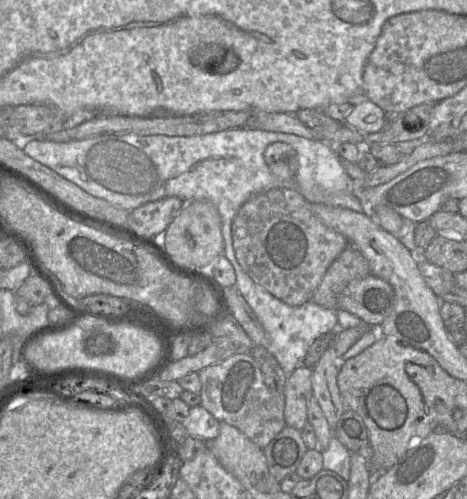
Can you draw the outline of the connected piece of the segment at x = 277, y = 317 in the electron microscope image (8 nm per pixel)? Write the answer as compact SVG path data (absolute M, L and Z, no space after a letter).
M224 245L223 255L234 268L236 288L252 308L269 337L270 343L267 350L276 358L286 376L290 376L296 367L303 365L308 347L318 336L338 329L366 327L358 316L343 309L328 309L312 300L300 306L290 306L282 302L244 272L236 259L233 246Z

